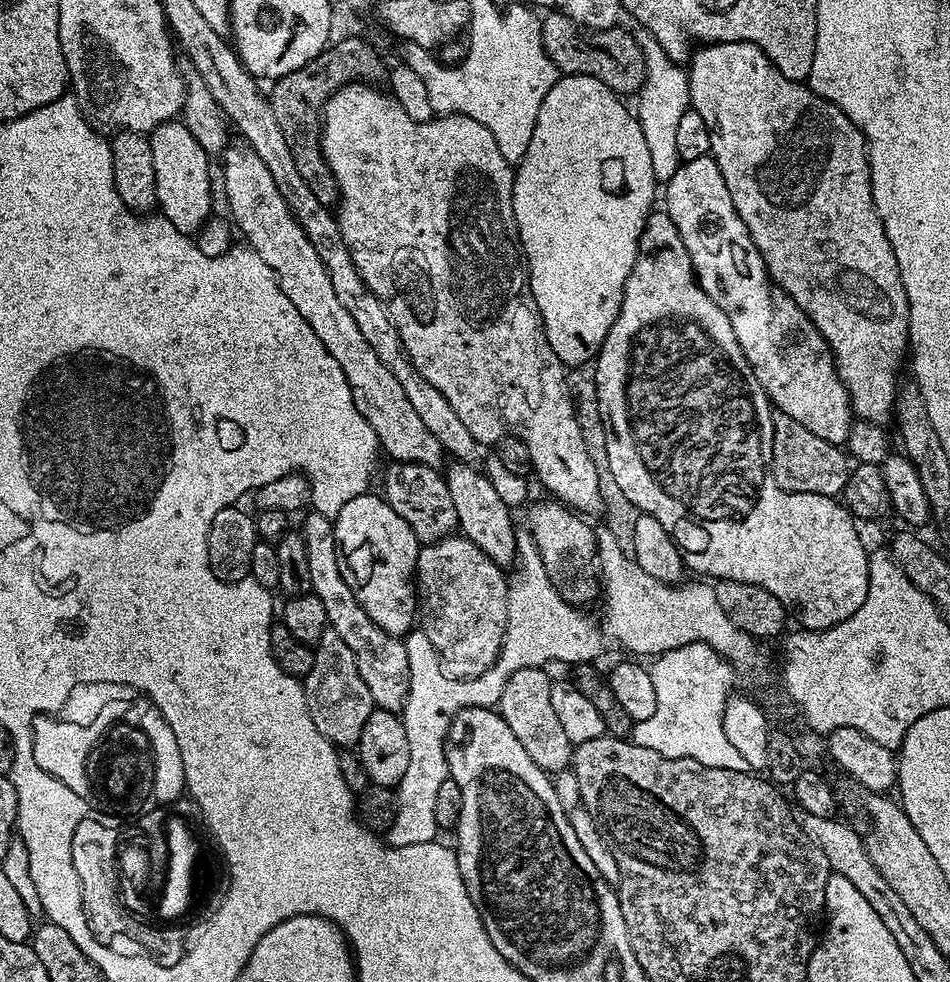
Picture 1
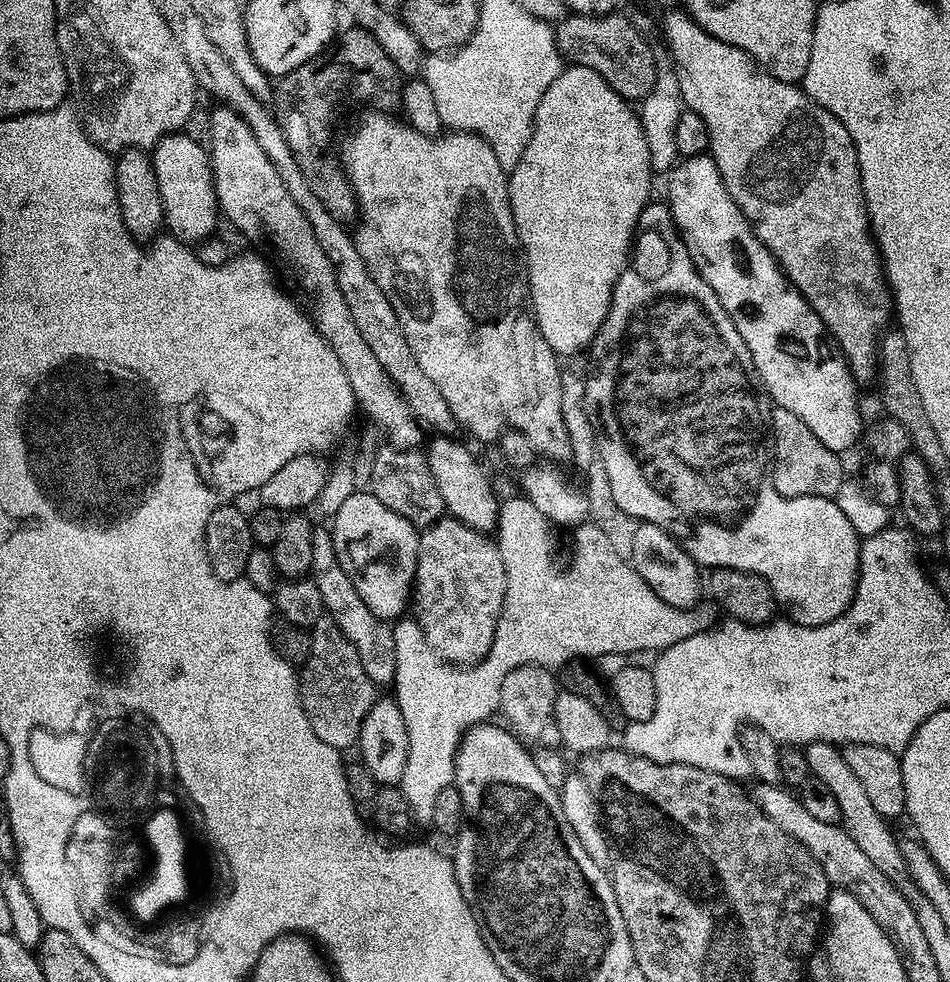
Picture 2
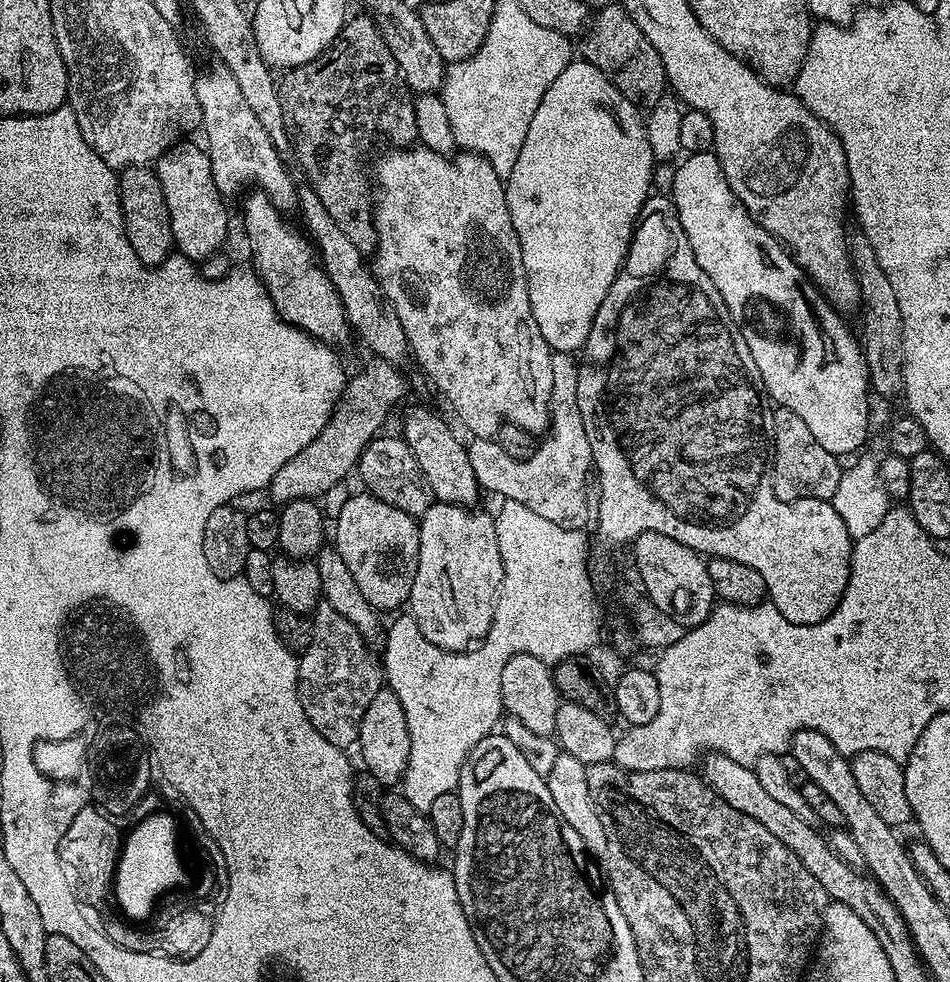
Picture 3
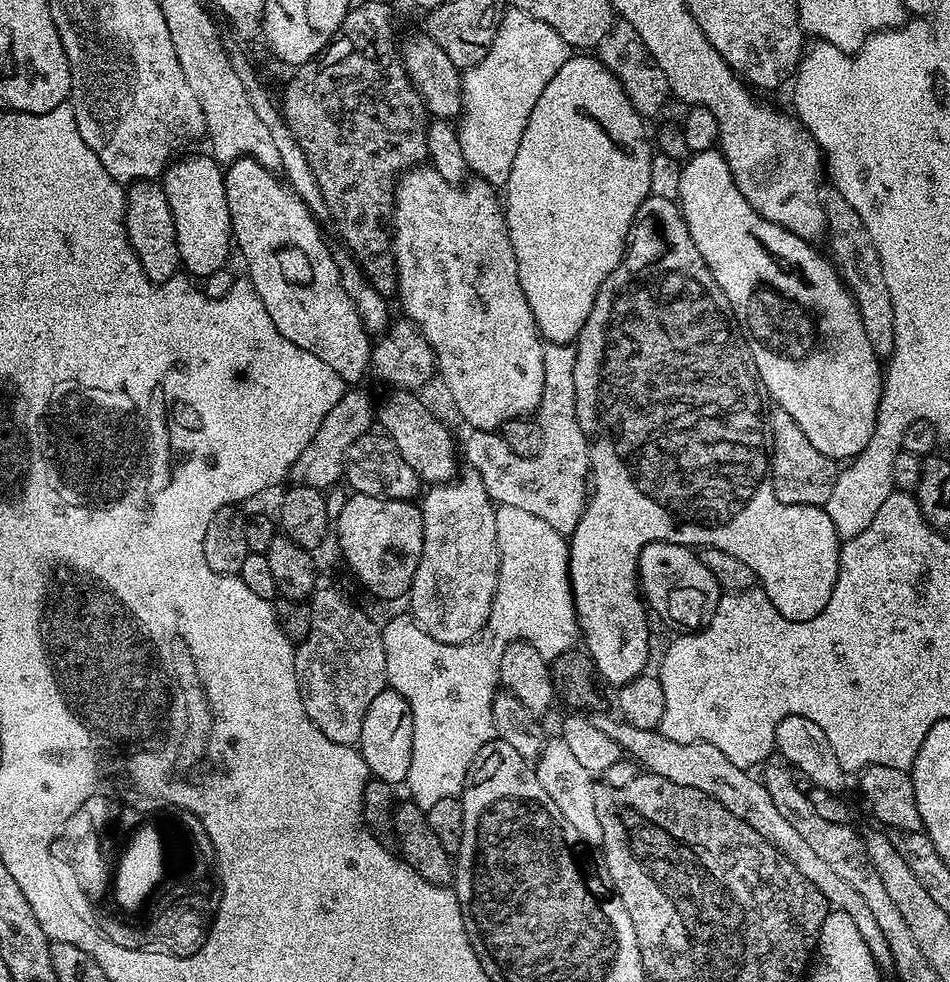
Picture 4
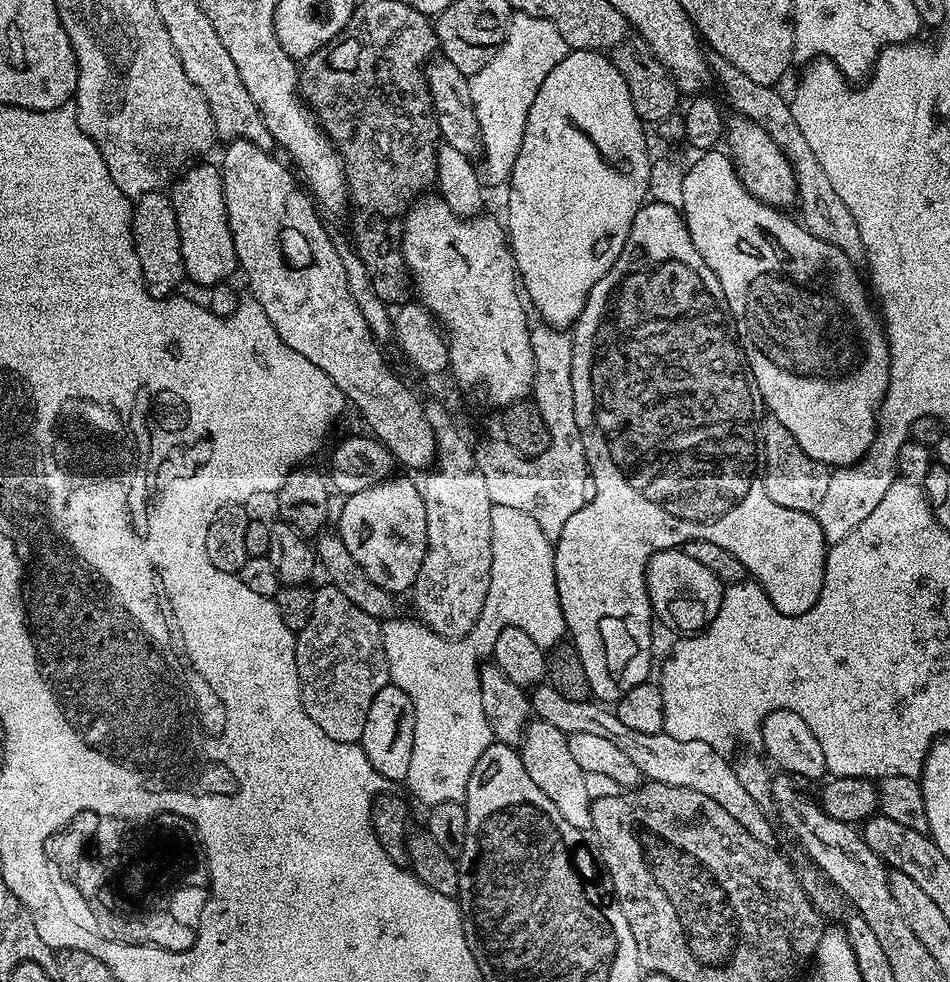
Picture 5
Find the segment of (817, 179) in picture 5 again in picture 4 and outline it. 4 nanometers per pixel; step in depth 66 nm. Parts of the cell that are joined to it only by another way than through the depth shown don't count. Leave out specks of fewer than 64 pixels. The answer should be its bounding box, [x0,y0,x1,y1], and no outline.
[822,190,894,357]

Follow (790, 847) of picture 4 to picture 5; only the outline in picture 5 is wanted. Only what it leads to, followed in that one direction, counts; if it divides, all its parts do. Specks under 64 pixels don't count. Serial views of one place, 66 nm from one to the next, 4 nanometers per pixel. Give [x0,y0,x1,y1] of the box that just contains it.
[530,682,776,845]

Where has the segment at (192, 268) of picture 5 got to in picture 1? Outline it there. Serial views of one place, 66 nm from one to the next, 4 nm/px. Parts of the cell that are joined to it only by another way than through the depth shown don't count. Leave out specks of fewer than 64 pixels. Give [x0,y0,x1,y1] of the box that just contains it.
[150,119,213,234]

